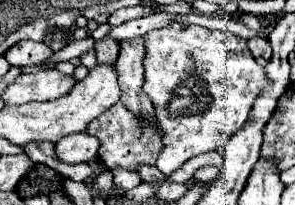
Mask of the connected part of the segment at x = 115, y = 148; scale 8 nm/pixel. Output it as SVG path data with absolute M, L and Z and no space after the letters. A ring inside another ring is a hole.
M121 102L113 104L109 110L105 110L99 118L89 124L87 132L95 138L99 138L101 148L99 148L99 158L107 164L109 170L115 166L123 166L127 170L135 170L139 164L155 164L157 154L161 152L161 130L157 134L149 134L149 130L141 130L137 122L133 122L133 114L121 106Z

